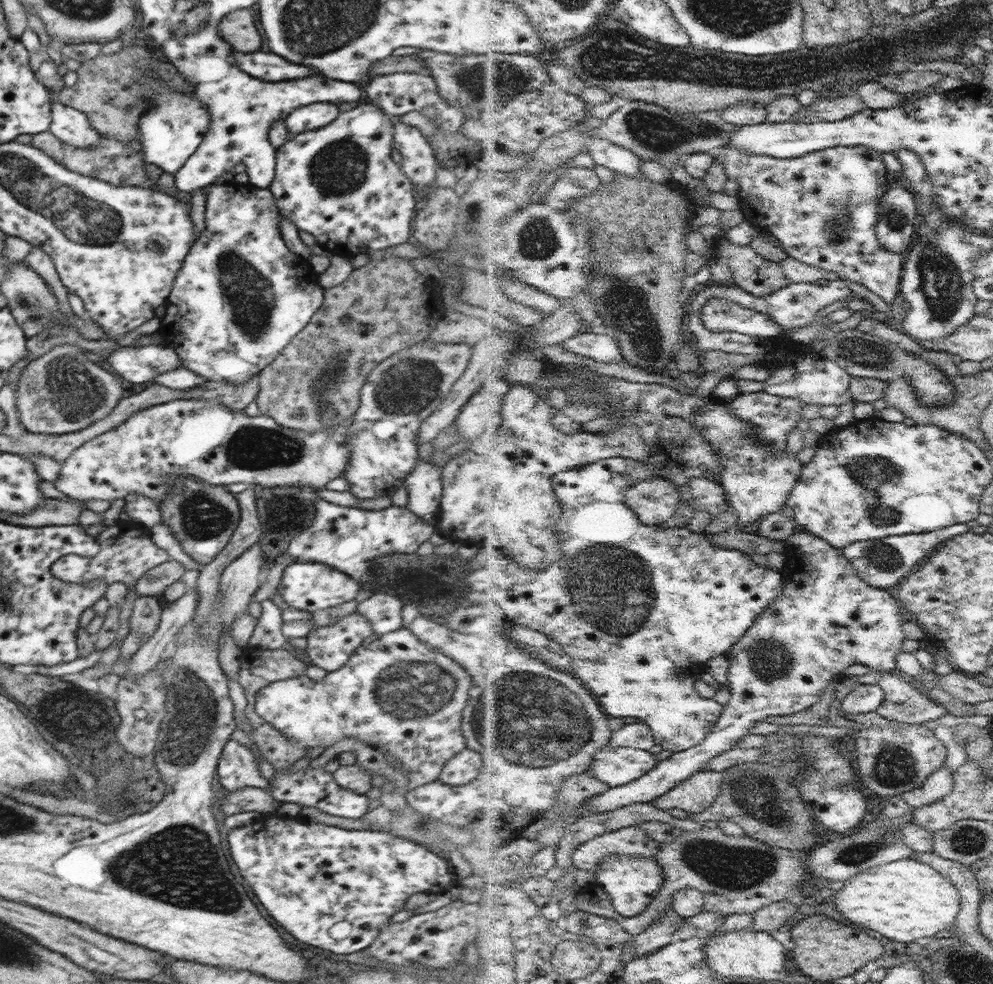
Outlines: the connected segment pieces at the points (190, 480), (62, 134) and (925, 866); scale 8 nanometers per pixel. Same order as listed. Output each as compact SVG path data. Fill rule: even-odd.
M181 476L171 480L171 491L159 503L162 522L167 524L191 558L207 565L228 544L240 520L240 505L235 495L225 486L206 484L193 476Z
M59 101L51 103L49 131L62 142L76 148L94 148L101 137L83 112Z
M898 860L861 872L844 889L836 892L840 910L854 922L882 932L897 942L916 942L934 937L957 922L962 907L961 894L938 870L925 860Z

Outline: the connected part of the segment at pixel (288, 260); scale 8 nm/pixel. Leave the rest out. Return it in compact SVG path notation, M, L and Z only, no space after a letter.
M231 183L220 186L208 186L208 188L200 190L203 191L206 198L206 229L191 246L190 252L186 255L183 265L174 279L170 295L164 304L165 313L161 317L161 327L158 333L162 336L161 340L165 345L175 350L184 368L195 372L201 378L205 378L206 381L240 384L241 382L247 382L255 374L259 374L311 322L314 314L319 311L324 303L324 296L321 294L324 288L317 284L319 275L314 274L314 270L308 260L298 254L294 254L284 243L280 234L282 216L276 208L273 195L268 189L253 187L251 184L242 186Z

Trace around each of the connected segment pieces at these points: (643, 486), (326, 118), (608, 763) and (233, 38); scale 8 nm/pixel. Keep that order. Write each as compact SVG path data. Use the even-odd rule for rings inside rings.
M664 477L634 483L627 492L628 504L640 515L644 524L664 524L677 513L679 493L676 484Z
M314 104L292 111L283 123L290 132L302 133L330 124L339 114L339 105Z
M609 744L595 756L591 772L611 788L620 787L642 779L655 770L658 763L658 756L646 749Z
M250 7L226 14L220 21L219 33L235 52L256 52L262 48L262 38L254 25L254 12Z

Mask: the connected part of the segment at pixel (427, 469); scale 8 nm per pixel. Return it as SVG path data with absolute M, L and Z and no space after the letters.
M419 461L404 480L408 491L407 509L434 526L443 491L441 472L442 469L430 461Z

